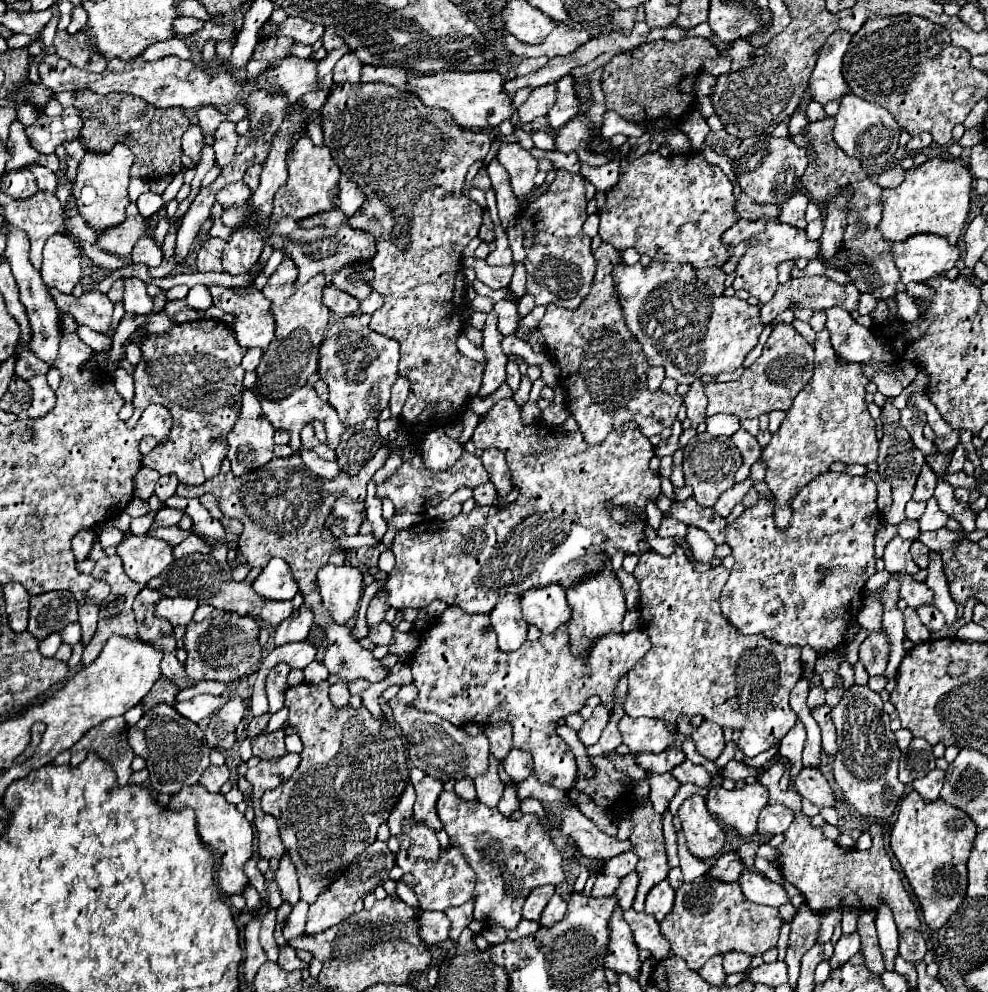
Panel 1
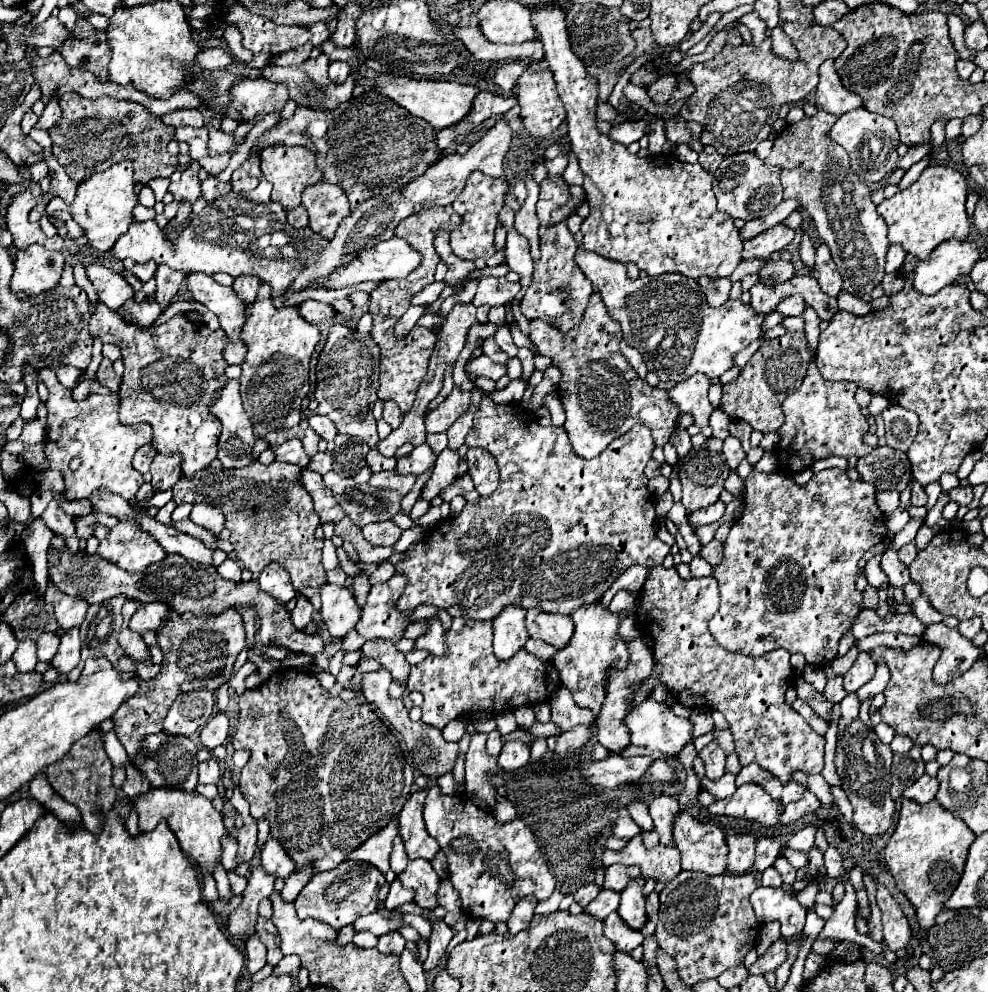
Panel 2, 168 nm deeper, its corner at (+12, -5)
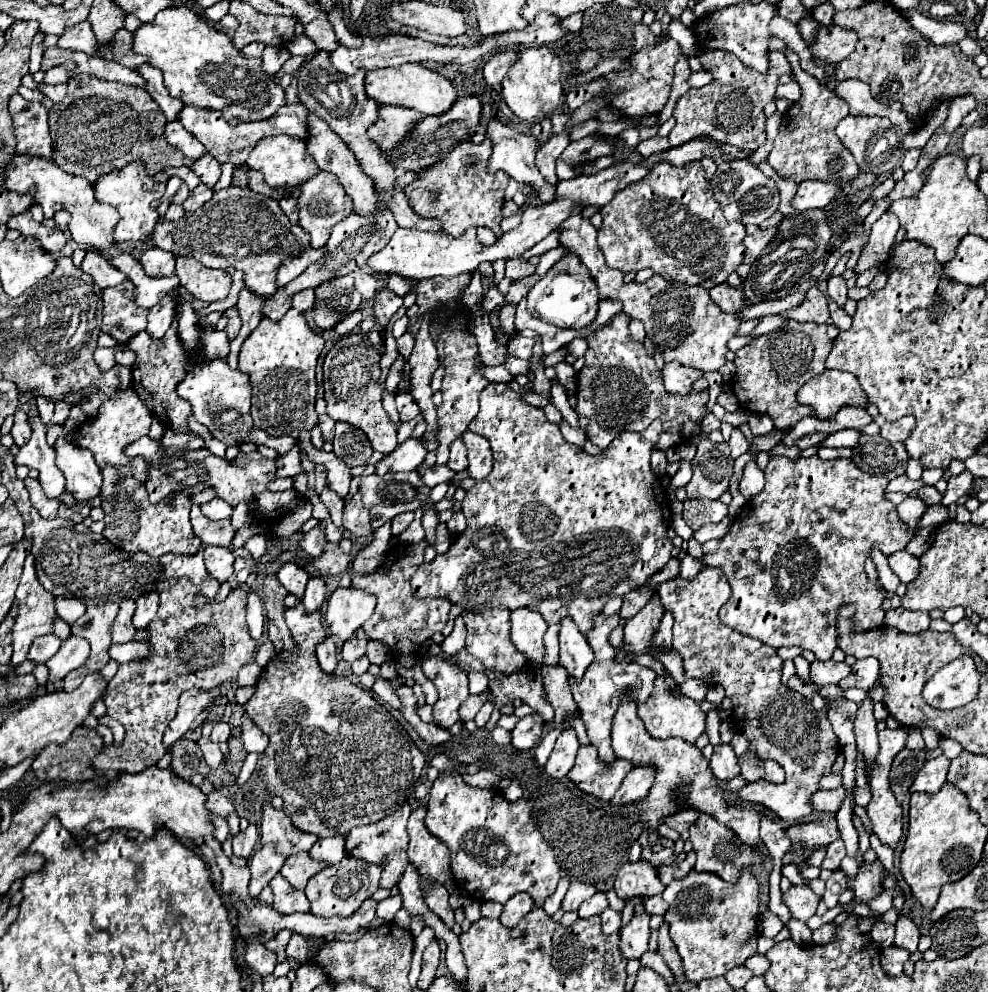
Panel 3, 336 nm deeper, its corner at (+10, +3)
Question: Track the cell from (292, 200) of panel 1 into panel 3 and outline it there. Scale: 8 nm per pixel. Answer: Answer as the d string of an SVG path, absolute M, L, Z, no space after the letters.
M276 135L276 137L260 139L258 145L254 147L254 151L250 153L250 157L246 159L246 165L250 169L262 171L264 181L276 189L296 189L318 173L314 159L310 157L310 153L306 153L306 143L302 139L290 137L290 135Z

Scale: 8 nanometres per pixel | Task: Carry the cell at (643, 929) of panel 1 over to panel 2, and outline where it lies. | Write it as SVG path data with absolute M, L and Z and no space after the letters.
M610 913L604 923L606 923L606 925L604 925L604 935L606 935L606 937L616 945L616 949L620 949L620 951L630 953L632 949L636 949L636 947L644 941L642 933L636 931L636 929L630 929L630 927L620 919L618 913Z

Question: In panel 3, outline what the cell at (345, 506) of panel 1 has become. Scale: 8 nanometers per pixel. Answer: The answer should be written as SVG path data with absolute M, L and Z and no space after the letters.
M292 447L288 453L276 457L276 475L278 477L294 477L300 471L304 471L304 469L300 463L300 449L298 447Z

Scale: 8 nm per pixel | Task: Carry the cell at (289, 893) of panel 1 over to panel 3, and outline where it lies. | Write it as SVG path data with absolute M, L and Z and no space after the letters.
M270 801L262 803L262 823L260 823L260 843L276 843L278 853L294 855L298 851L310 851L318 841L316 835L300 831L292 825L290 817L282 809L274 809Z

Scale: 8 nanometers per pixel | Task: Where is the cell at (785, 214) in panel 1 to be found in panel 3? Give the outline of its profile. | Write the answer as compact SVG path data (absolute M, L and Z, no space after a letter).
M758 229L754 235L746 235L744 237L744 245L746 245L746 257L744 257L744 263L754 263L758 257L760 257L760 253L762 253L762 249L772 241L772 237L774 237L774 233L776 233L776 229Z

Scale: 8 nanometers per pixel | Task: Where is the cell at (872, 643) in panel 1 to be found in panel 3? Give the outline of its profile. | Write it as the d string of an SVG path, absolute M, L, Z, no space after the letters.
M868 657L868 659L856 661L856 665L850 671L850 675L846 679L842 679L838 685L842 689L858 687L858 689L868 691L870 687L874 687L878 677L880 677L880 665L878 665L878 661L874 661L874 657Z

